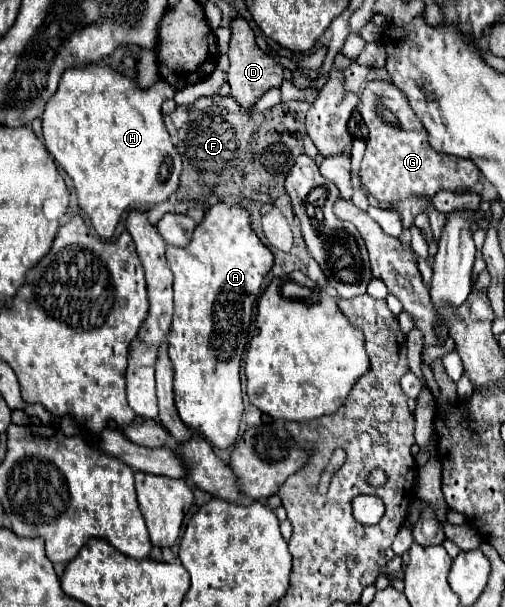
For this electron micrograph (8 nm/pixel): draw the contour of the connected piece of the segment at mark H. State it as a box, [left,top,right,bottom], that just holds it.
[42,63,182,239]

